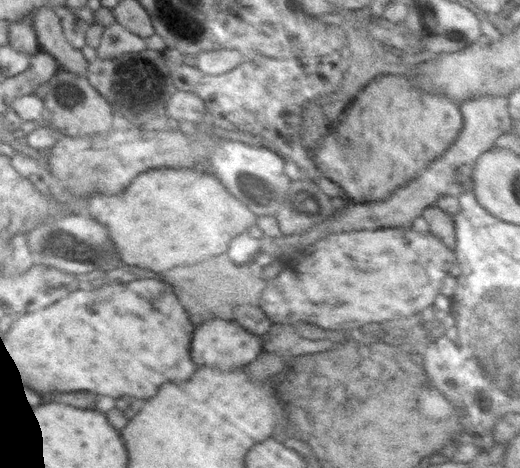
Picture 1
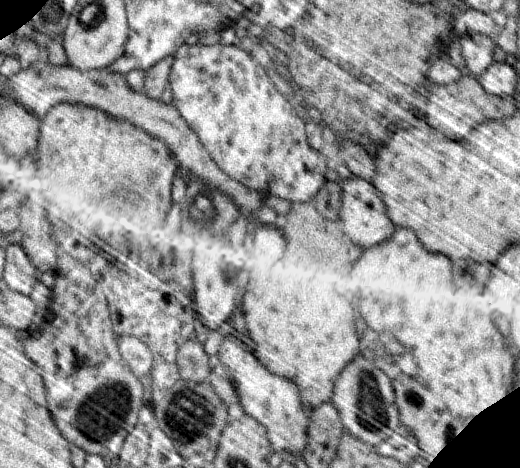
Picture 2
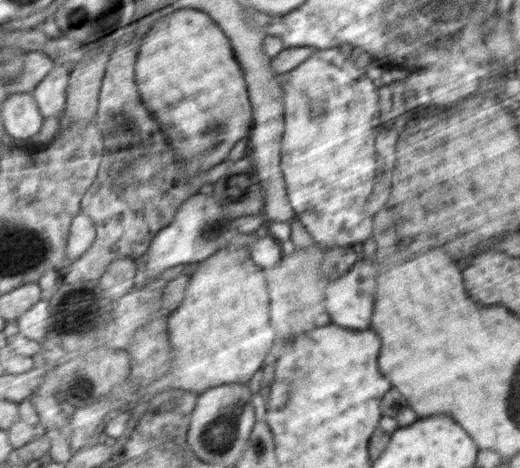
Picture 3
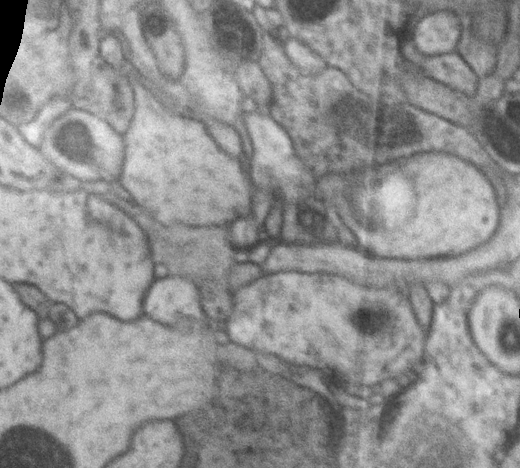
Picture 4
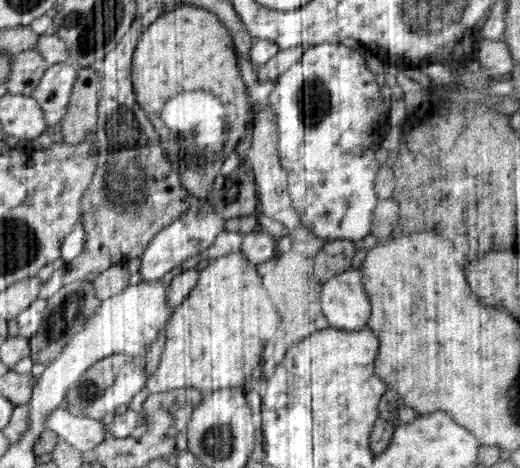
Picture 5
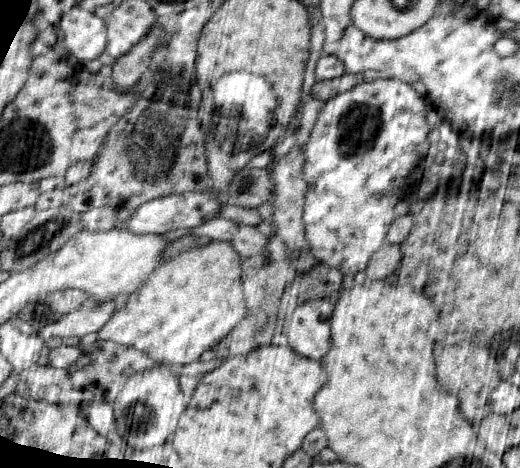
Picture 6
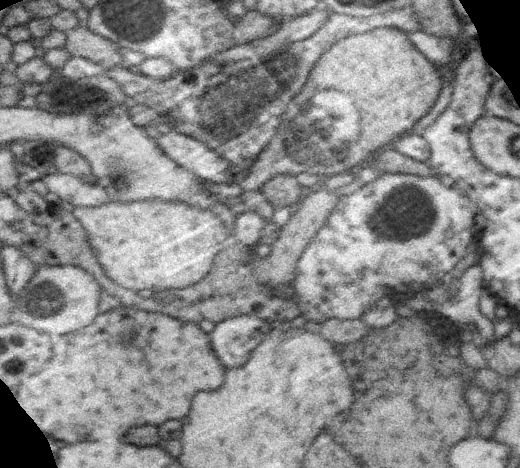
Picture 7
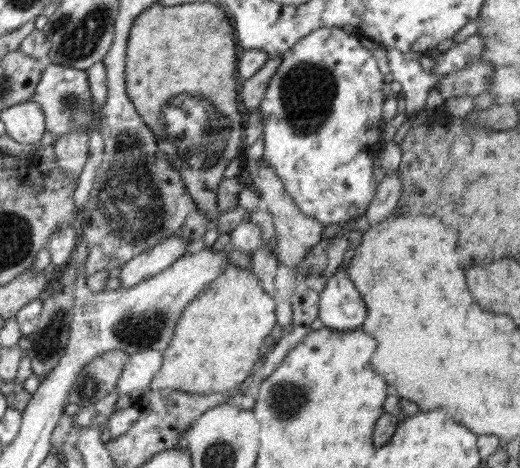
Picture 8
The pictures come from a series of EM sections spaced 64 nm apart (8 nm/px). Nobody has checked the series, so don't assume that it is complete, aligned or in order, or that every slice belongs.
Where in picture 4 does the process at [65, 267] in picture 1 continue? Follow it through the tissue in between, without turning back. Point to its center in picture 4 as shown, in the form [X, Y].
[85, 146]

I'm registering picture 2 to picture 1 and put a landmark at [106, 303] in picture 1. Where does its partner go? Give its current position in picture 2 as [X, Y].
[402, 341]

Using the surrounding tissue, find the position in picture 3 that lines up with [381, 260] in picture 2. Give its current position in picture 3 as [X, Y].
[340, 341]

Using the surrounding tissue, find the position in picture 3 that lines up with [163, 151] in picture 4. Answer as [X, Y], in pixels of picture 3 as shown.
[205, 349]

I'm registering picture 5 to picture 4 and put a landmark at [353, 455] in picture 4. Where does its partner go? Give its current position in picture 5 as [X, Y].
[449, 87]

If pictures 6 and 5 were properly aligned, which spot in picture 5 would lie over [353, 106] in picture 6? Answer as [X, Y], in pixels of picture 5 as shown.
[296, 80]

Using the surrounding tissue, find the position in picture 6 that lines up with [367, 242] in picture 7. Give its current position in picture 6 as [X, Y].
[348, 172]

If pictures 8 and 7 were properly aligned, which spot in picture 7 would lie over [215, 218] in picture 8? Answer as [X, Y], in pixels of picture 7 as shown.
[253, 187]

